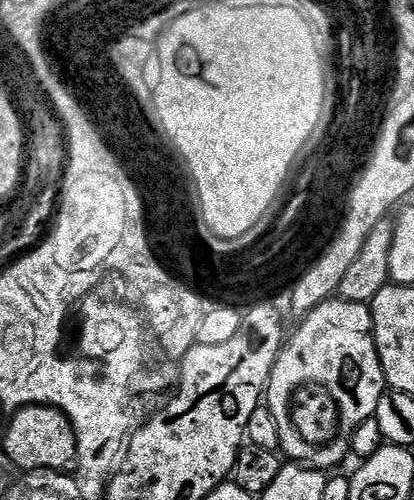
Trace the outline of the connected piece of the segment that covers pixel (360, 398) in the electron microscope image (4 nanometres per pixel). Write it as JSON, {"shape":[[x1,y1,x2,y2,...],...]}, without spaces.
{"shape":[[333,297,327,299,322,305,318,305,311,313,303,316,299,320,300,328,296,332,287,336,286,342,280,349,280,355,276,359,275,365,268,378,266,388,266,405,270,413,274,413,274,421,278,421,278,437,280,438,280,451,293,463,299,463,305,467,317,469,329,469,336,467,344,458,349,458,352,446,352,434,362,425,362,421,373,418,378,409,378,401,383,397,386,390,384,381,384,370,378,357,376,339,372,336,372,312,367,303,352,303,348,299]]}

